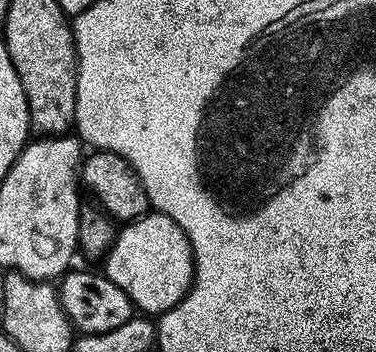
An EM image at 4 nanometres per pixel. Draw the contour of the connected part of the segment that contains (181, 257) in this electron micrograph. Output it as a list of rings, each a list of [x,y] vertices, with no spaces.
[[[157,211],[147,212],[146,216],[123,224],[118,231],[118,238],[114,246],[104,258],[104,274],[121,291],[130,296],[130,301],[135,310],[146,315],[161,315],[174,309],[185,299],[186,293],[194,284],[194,252],[188,243],[188,235],[168,215]]]

